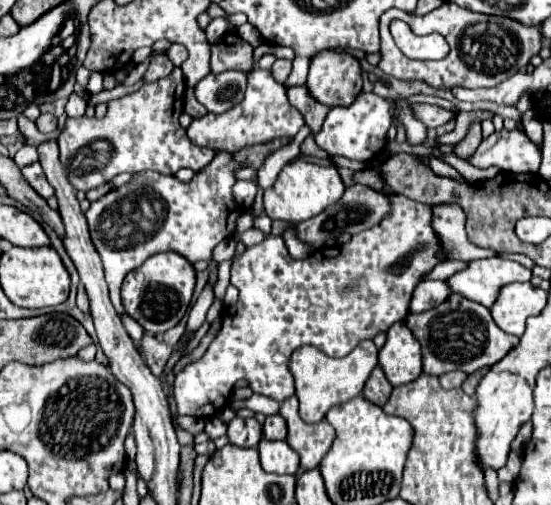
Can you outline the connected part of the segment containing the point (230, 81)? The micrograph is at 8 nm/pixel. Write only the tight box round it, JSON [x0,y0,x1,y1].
[196,71,246,113]

